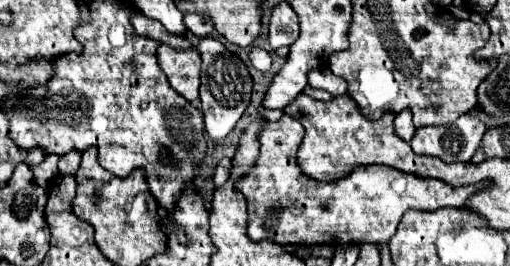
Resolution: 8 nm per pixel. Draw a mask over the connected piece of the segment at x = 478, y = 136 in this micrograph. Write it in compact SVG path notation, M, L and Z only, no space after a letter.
M461 115L449 125L417 129L411 147L417 155L439 157L443 163L469 163L481 145L487 127L473 115Z

